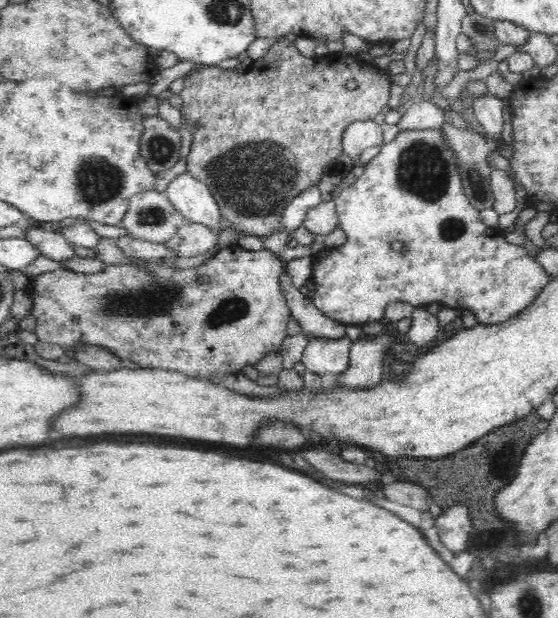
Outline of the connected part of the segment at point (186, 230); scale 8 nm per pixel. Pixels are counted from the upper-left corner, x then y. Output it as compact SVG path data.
M199 222L181 225L164 245L176 256L191 258L209 252L219 240L218 232L209 230Z

